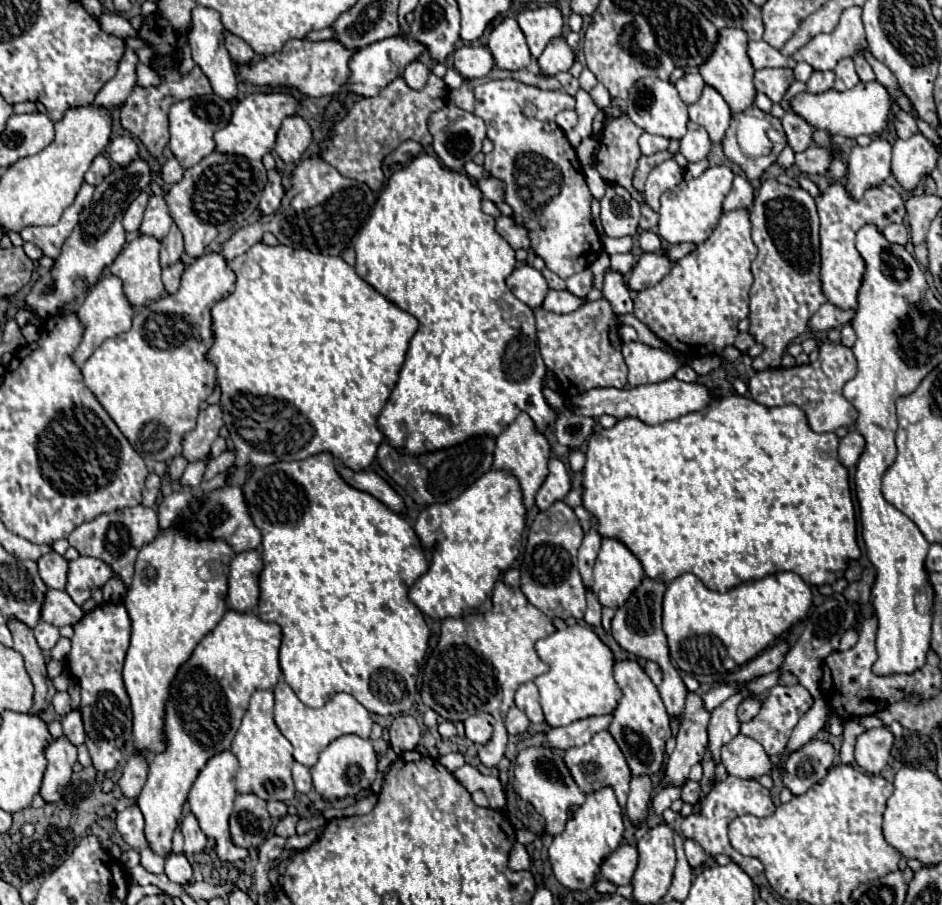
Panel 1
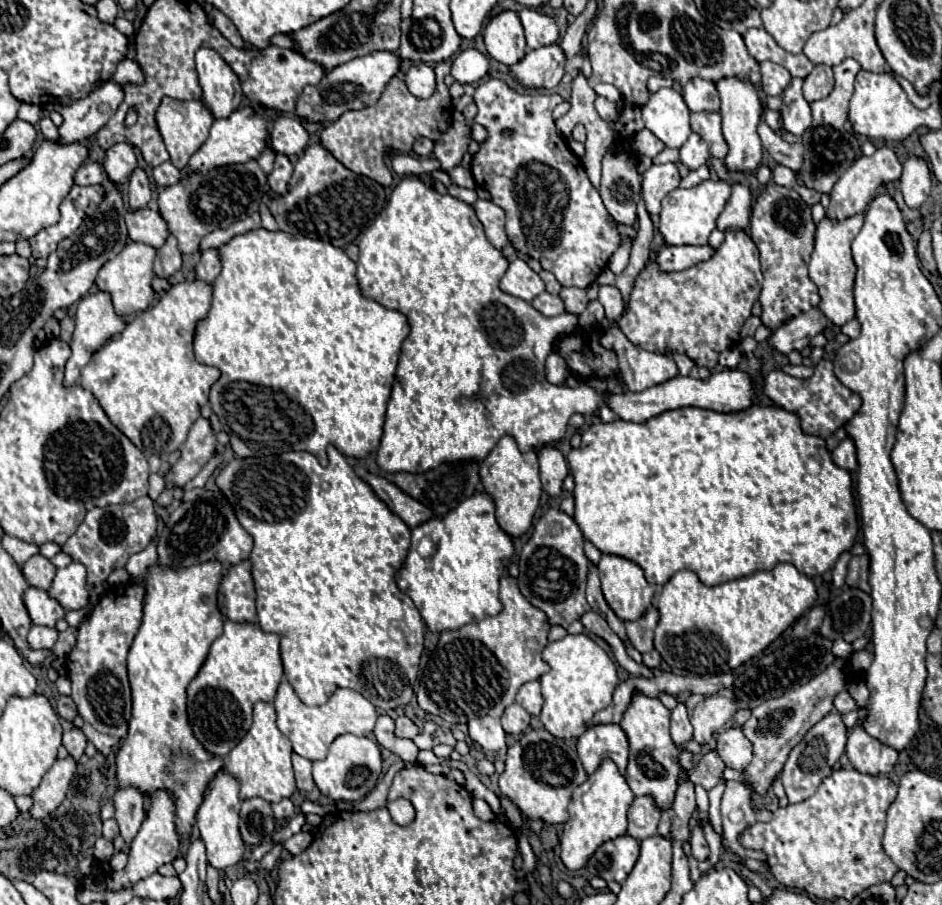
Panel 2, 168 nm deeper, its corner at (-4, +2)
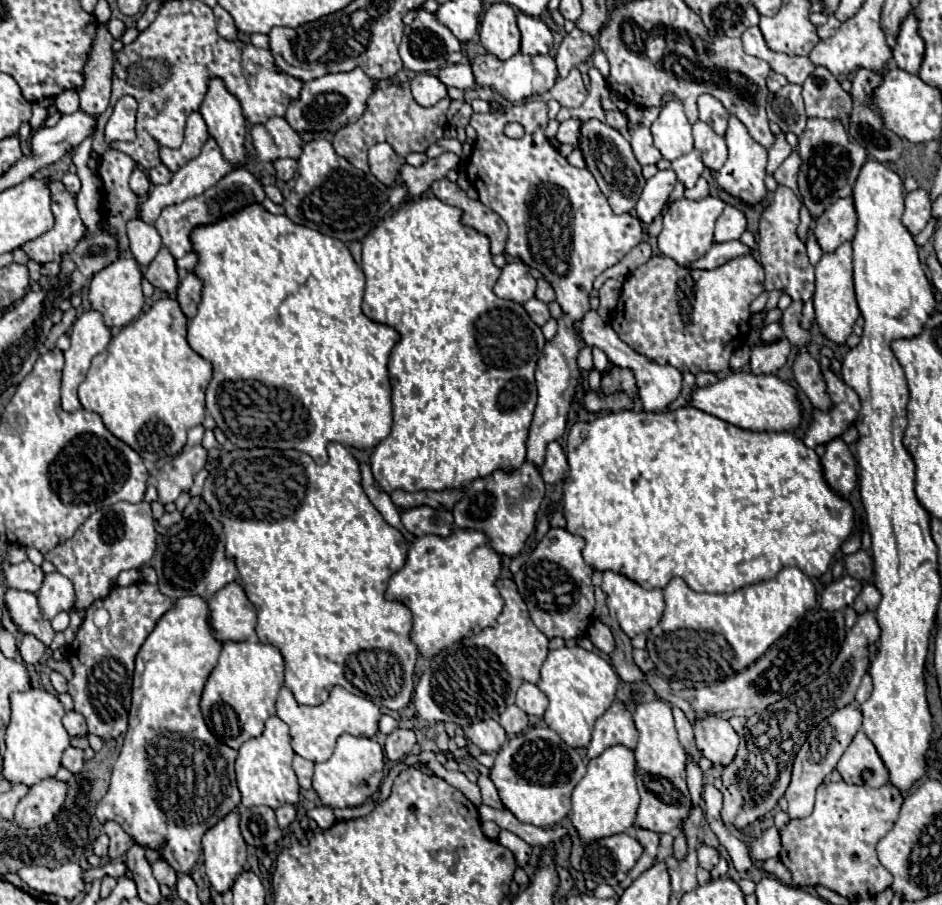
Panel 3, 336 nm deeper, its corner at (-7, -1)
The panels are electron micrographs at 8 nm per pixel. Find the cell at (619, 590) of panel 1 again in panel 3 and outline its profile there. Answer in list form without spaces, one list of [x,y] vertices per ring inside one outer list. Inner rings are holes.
[[[604,572],[602,590],[606,594],[606,604],[608,604],[610,616],[620,624],[620,628],[624,630],[624,634],[628,638],[634,638],[638,634],[646,634],[660,622],[662,612],[664,612],[664,594],[662,594],[662,590],[644,590],[642,586],[628,580],[626,576],[614,574],[614,572]]]

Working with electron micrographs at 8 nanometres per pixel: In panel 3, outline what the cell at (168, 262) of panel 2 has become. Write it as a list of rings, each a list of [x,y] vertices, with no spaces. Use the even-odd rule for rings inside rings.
[[[160,248],[160,252],[156,254],[156,258],[150,262],[148,272],[146,272],[146,280],[166,292],[166,294],[174,294],[176,286],[178,286],[178,272],[176,272],[176,264],[172,254],[168,254],[168,250]]]

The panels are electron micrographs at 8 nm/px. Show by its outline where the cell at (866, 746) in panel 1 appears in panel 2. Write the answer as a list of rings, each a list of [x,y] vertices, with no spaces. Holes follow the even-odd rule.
[[[861,725],[853,727],[849,733],[847,755],[851,767],[867,775],[887,775],[897,763],[897,751],[871,737]]]

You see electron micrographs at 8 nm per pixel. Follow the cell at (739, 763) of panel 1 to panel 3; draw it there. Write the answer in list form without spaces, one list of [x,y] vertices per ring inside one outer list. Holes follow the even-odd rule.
[[[710,714],[698,718],[692,724],[692,728],[694,728],[696,746],[702,752],[702,756],[712,760],[712,764],[720,764],[720,766],[732,762],[738,750],[738,734],[728,724],[728,720]]]

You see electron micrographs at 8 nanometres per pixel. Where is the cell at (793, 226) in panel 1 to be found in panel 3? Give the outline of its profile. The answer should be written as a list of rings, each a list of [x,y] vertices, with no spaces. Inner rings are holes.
[[[778,186],[774,192],[774,200],[760,216],[760,234],[758,234],[758,248],[762,256],[762,266],[766,272],[766,290],[784,290],[792,296],[792,300],[810,300],[814,294],[814,266],[808,262],[806,246],[796,236],[798,226],[798,210],[800,200],[792,190],[786,186]]]

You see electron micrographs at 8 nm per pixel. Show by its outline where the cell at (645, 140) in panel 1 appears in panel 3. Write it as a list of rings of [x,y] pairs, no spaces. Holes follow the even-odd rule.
[[[638,126],[630,132],[630,144],[632,144],[632,150],[634,150],[634,154],[642,166],[656,164],[662,158],[660,152],[656,150],[654,142],[652,142],[650,130],[644,126]]]

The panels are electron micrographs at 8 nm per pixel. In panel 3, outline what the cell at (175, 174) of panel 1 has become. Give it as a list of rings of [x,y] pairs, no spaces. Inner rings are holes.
[[[158,164],[156,168],[152,168],[148,172],[148,176],[150,176],[152,184],[168,184],[172,180],[172,172],[164,164]]]

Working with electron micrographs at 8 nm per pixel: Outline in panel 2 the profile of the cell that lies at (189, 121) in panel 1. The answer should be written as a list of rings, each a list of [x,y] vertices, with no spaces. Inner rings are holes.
[[[165,97],[161,101],[161,107],[157,111],[157,125],[159,125],[161,137],[165,139],[165,145],[167,145],[167,151],[171,155],[171,161],[173,161],[173,165],[177,169],[185,169],[187,167],[191,155],[195,151],[199,151],[199,147],[205,143],[213,121],[215,121],[213,113],[209,111],[209,107],[201,99],[197,99],[197,101],[179,101],[179,99]]]

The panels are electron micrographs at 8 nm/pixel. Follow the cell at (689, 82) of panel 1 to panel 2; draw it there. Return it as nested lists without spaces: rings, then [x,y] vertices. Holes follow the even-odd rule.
[[[695,77],[683,85],[681,93],[691,111],[717,111],[719,109],[719,95],[713,81]]]

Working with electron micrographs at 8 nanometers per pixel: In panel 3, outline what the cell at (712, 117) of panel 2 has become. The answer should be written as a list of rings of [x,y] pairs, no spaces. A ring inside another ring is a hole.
[[[698,120],[692,126],[692,134],[694,134],[694,148],[700,150],[702,154],[702,162],[706,168],[710,170],[720,170],[728,158],[728,150],[726,150],[726,142],[722,136],[718,136],[706,122]]]

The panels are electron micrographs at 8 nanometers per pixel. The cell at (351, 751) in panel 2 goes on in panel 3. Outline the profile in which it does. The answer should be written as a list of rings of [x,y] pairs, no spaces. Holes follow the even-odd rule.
[[[342,734],[338,738],[336,750],[330,760],[316,764],[312,788],[320,796],[324,806],[330,808],[356,808],[362,806],[368,798],[374,798],[380,790],[380,782],[384,778],[384,750],[372,738],[356,738],[350,734]]]

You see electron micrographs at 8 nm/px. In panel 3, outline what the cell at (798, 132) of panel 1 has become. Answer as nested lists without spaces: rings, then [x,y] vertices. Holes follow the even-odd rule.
[[[786,84],[778,92],[768,96],[768,120],[776,122],[782,132],[794,132],[800,136],[804,132],[808,116],[804,114],[802,102],[802,86]]]

